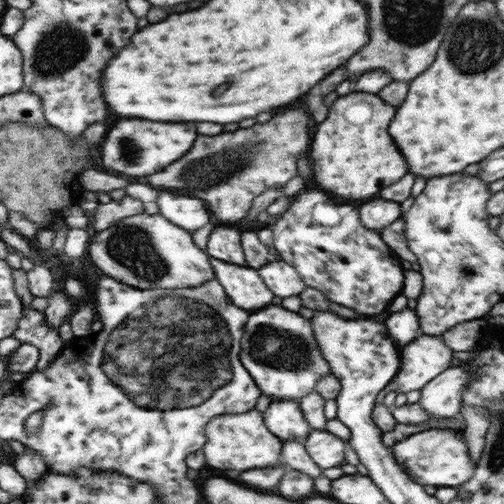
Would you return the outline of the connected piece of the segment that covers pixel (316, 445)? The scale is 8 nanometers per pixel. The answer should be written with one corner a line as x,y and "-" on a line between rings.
313,431
306,440
309,454
323,468
335,468
344,464
347,448
349,442
327,431

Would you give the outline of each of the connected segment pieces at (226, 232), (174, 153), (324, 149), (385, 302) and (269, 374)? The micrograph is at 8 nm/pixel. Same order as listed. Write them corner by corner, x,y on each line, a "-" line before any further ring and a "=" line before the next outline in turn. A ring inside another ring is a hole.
224,224
214,228
209,236
206,251
223,262
249,266
242,245
242,233
239,232
237,225
=
119,120
107,134
103,144
103,162
106,168
119,170
129,176
151,176
165,170
179,158
183,158
191,144
195,144
199,132
197,124
173,124
151,120
-
193,130
193,132
191,132
=
352,90
345,96
339,96
333,102
329,118
323,124
319,124
319,130
315,134
315,144
311,144
313,172
315,172
317,182
323,186
323,190
337,194
341,198
347,198
347,200
363,200
379,192
381,186
387,188
389,184
397,182
407,172
405,160
401,158
401,154
397,152
395,144
391,142
387,134
387,124
391,122
395,108
391,104
383,104
379,96
=
301,191
296,195
291,206
273,225
273,246
281,259
299,271
308,287
325,293
331,301
351,308
360,315
387,313
391,304
395,304
395,296
403,296
402,289
405,287
407,272
407,268
403,268
403,259
385,245
375,231
361,224
357,208
337,204
323,192
303,194
=
281,305
265,307
249,317
242,340
241,362
254,377
262,394
271,401
299,401
317,391
317,384
323,376
332,374
311,322
312,319
303,318

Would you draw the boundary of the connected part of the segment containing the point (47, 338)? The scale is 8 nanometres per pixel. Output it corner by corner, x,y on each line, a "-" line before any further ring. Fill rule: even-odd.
27,308
14,334
22,343
33,344
40,350
38,370
47,370
61,356
68,344
61,340
58,328
51,328
45,313

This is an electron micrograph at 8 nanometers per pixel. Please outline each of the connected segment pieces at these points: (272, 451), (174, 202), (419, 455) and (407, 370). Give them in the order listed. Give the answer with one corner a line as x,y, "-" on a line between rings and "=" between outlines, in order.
255,408
249,412
243,412
243,414
217,416
208,425
207,436
211,436
211,440
207,440
207,448
205,448
207,462
219,470
245,472
251,468
279,466
283,461
281,452
285,441
267,428
263,413
=
161,194
159,198
161,214
169,221
188,231
199,230
211,222
211,214
204,200
175,196
175,194
=
428,429
416,432
391,446
394,458
410,476
423,486
451,486
458,487
474,476
474,460
469,460
469,452
462,434
452,430
=
421,335
403,347
402,366
395,376
396,393
420,390
449,368
451,352
440,336

